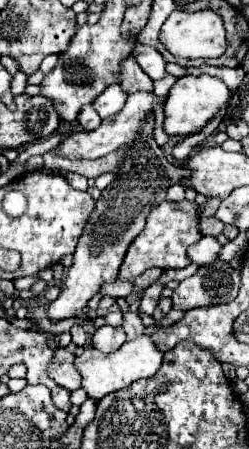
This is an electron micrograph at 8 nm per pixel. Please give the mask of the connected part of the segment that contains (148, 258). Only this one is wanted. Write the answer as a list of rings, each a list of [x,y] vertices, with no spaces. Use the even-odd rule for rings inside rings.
[[[183,200],[183,202],[161,202],[159,206],[155,206],[147,218],[145,230],[131,242],[127,256],[121,264],[119,270],[119,278],[131,282],[133,278],[137,278],[139,274],[143,274],[149,268],[185,268],[187,264],[191,264],[191,260],[187,258],[187,248],[191,244],[195,244],[201,238],[199,232],[199,206],[195,202]]]

